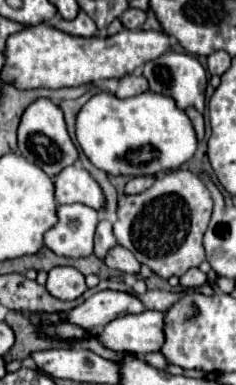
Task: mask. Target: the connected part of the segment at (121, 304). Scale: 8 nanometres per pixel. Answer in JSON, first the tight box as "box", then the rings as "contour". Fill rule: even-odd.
{"box":[61,291,145,331],"contour":[[[99,291],[85,299],[75,309],[61,315],[65,323],[83,327],[85,331],[99,331],[109,321],[127,313],[141,313],[145,305],[137,299],[137,295],[123,291]]]}

